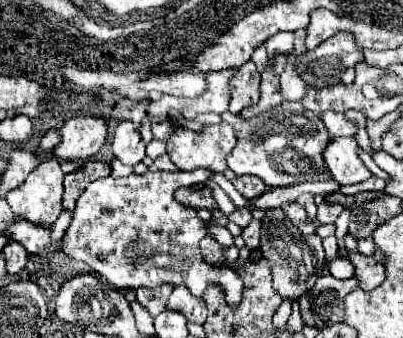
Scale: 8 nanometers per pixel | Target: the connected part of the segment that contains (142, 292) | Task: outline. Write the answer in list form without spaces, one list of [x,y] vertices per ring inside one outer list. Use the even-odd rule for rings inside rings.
[[[161,285],[155,288],[139,287],[136,289],[136,298],[151,313],[151,317],[157,317],[165,309],[171,289],[173,289],[171,285]]]

